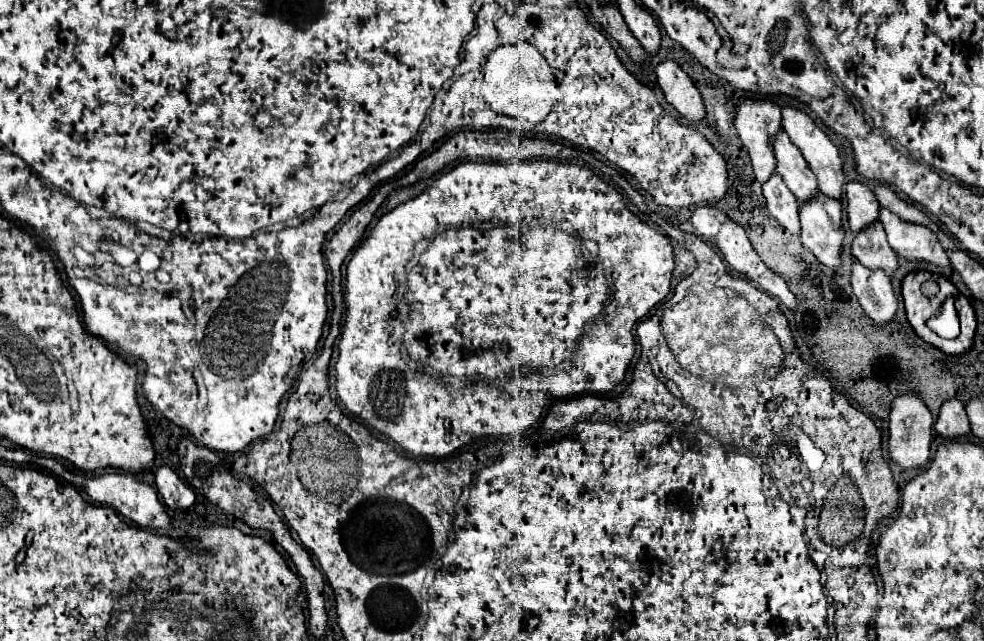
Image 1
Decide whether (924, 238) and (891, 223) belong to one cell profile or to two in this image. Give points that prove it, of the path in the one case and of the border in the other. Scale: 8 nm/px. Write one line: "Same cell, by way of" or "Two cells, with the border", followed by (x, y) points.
Same cell, by way of (908, 229)

